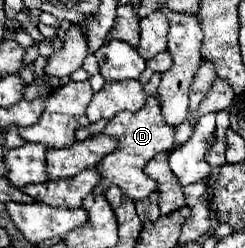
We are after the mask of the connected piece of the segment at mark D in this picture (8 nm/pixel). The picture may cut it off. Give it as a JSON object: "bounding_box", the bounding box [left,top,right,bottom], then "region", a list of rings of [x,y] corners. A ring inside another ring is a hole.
{"bounding_box":[93,96,175,202],"region":[[[149,96],[145,106],[139,112],[121,112],[121,114],[117,114],[113,120],[109,120],[103,134],[113,136],[115,140],[119,140],[119,148],[115,152],[107,154],[95,166],[97,172],[101,174],[101,182],[93,192],[103,194],[111,184],[115,184],[133,202],[139,202],[139,200],[147,198],[151,192],[155,192],[157,184],[143,174],[143,168],[155,154],[159,154],[163,150],[169,150],[173,146],[173,134],[175,134],[175,128],[171,128],[171,126],[167,128],[167,124],[163,122],[157,98]]]}

